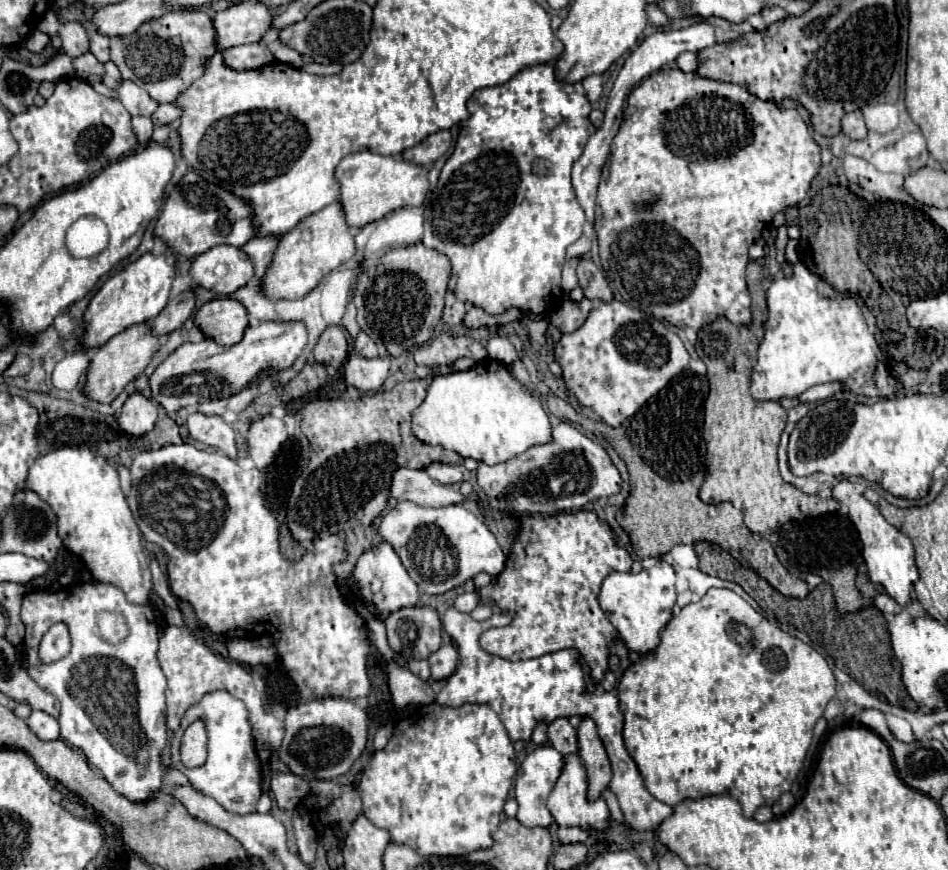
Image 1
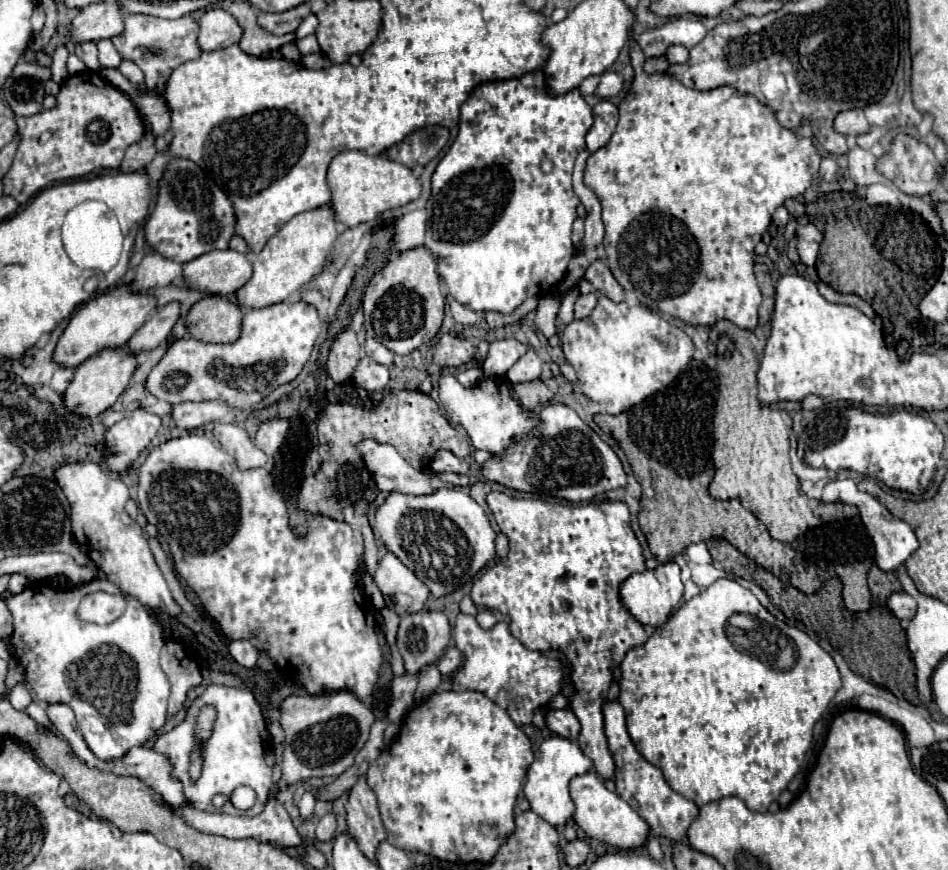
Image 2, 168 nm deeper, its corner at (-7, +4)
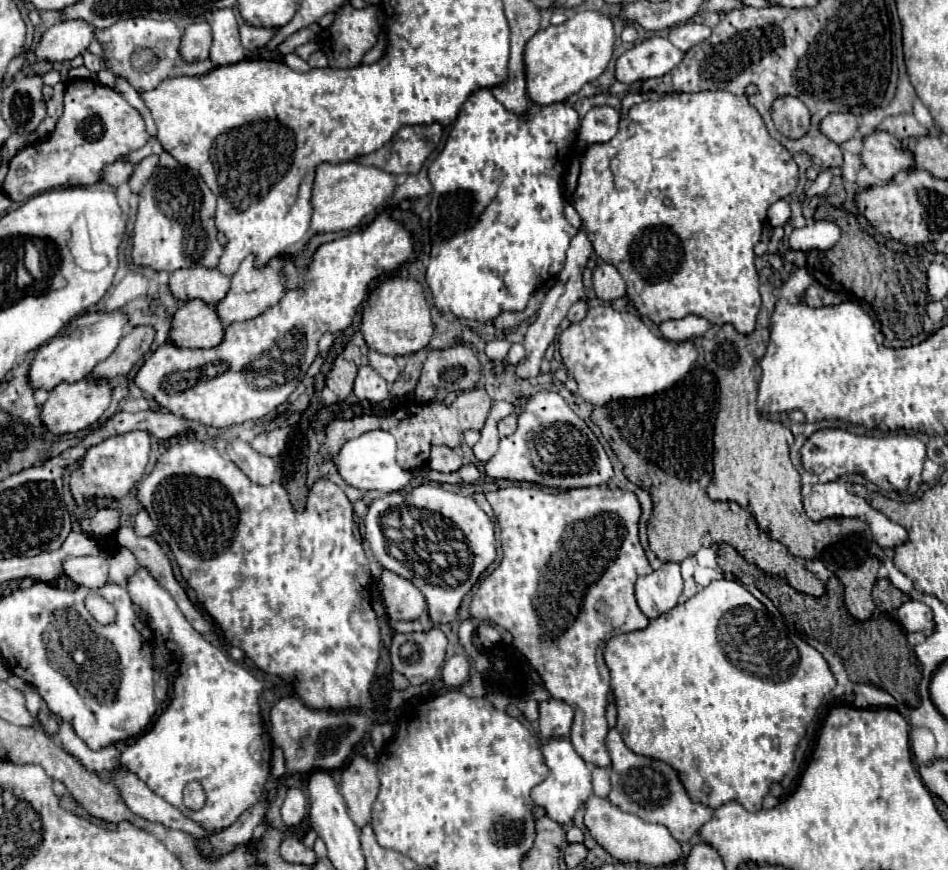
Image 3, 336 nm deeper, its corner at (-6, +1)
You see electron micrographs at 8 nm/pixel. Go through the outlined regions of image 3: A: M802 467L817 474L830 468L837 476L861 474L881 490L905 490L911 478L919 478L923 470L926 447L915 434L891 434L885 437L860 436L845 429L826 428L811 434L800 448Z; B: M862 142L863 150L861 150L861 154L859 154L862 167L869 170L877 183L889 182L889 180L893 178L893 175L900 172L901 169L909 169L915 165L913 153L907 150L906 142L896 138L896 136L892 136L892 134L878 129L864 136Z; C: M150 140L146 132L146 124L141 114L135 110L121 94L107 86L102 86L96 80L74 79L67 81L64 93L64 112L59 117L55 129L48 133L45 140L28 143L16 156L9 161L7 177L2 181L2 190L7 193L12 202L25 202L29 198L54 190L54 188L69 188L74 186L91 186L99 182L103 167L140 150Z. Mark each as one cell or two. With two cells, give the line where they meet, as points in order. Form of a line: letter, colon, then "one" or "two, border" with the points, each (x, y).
A: one
B: one
C: one

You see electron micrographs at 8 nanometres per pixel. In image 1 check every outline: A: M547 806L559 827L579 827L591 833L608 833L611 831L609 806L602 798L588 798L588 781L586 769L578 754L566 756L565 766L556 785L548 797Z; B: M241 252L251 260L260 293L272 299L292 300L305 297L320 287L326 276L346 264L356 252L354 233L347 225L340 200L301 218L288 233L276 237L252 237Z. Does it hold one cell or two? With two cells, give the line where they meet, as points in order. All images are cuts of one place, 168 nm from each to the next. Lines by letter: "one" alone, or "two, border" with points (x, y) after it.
A: one
B: two, border (278, 238), (269, 264), (256, 281)

